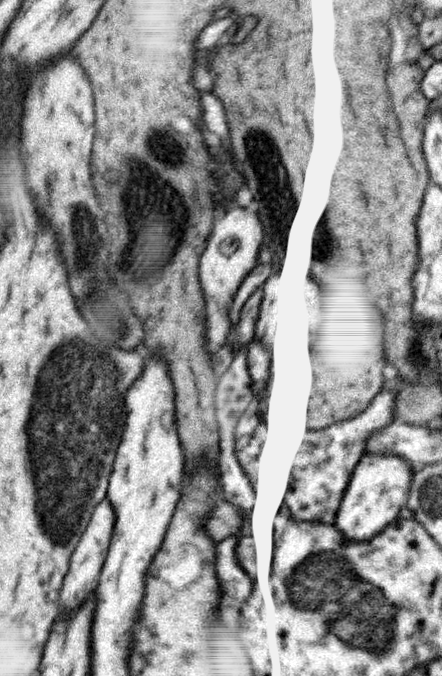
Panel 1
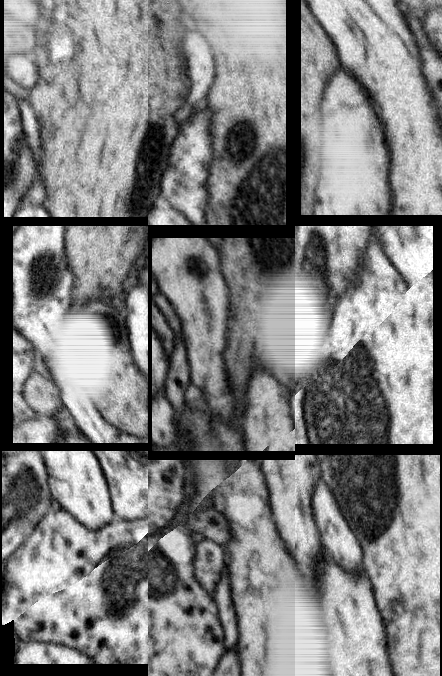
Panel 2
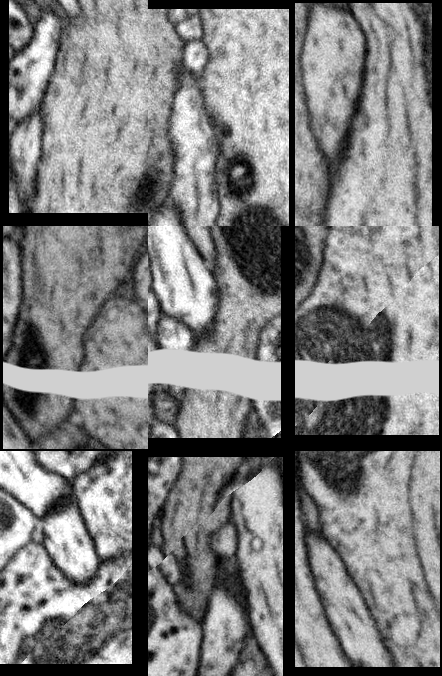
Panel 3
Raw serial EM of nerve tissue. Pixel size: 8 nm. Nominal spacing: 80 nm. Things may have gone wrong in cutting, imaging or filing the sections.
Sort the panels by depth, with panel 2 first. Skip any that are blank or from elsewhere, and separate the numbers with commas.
2, 1, 3

